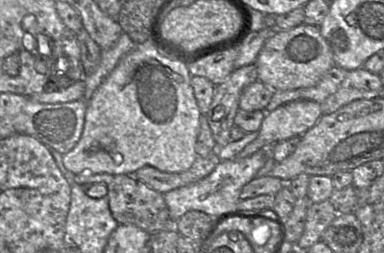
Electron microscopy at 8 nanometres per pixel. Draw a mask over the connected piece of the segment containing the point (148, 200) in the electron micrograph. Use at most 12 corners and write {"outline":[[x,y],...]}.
{"outline":[[79,174],[103,183],[119,224],[153,234],[171,227],[163,194],[133,176]]}

